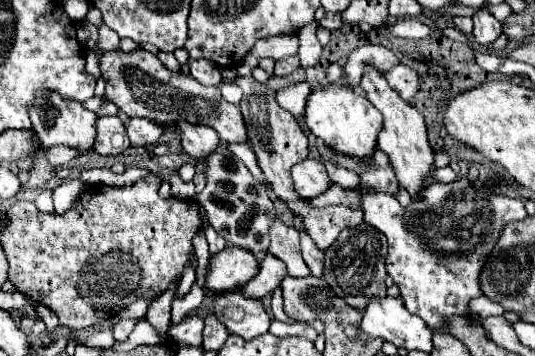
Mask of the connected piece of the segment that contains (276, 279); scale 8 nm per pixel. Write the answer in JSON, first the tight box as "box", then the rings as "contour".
{"box":[238,255,286,299],"contour":[[[266,255],[264,261],[260,263],[258,275],[252,281],[248,281],[244,287],[240,287],[238,291],[246,299],[264,299],[264,295],[272,293],[282,283],[284,277],[286,277],[284,263],[280,263],[278,259],[272,259],[272,255]]]}

